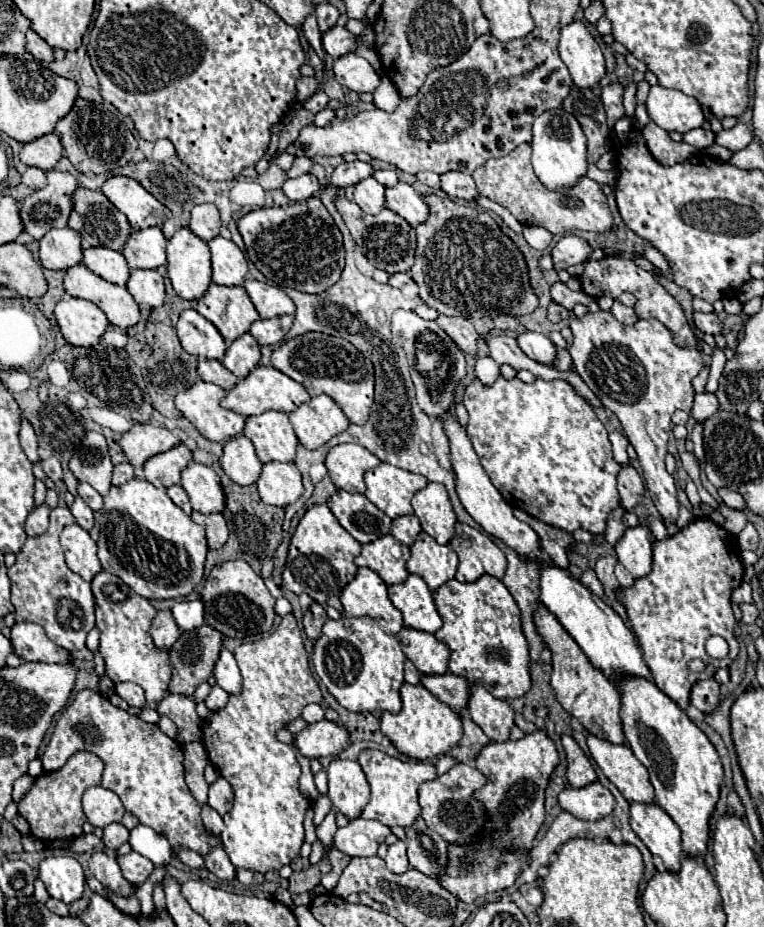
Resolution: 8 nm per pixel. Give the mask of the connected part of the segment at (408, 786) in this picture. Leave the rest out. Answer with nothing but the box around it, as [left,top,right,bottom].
[358,749,436,827]

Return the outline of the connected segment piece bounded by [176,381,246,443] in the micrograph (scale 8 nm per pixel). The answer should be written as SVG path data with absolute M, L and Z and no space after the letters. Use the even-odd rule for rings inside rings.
M196 381L176 395L176 407L210 441L226 441L242 433L246 417L220 405L226 391L214 383Z

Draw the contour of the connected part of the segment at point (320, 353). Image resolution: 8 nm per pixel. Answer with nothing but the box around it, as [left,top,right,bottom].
[272,333,374,425]

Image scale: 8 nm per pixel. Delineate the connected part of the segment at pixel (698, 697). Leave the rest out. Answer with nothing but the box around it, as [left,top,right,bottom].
[690,679,720,713]

